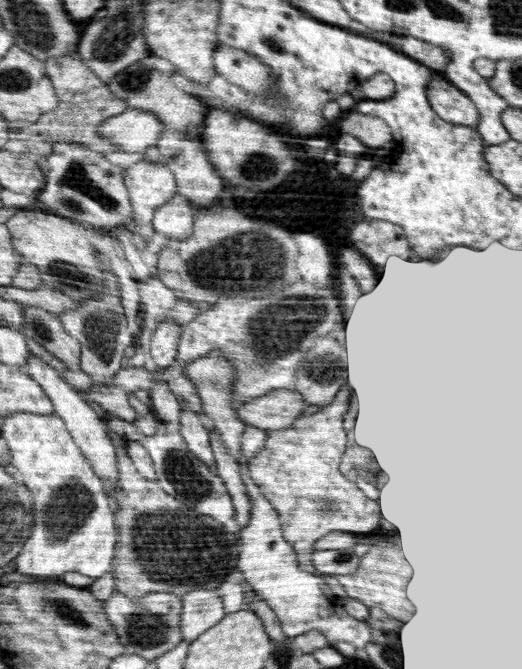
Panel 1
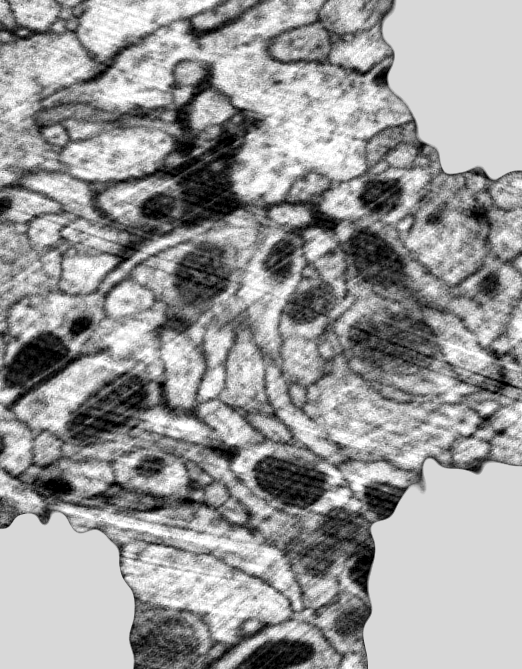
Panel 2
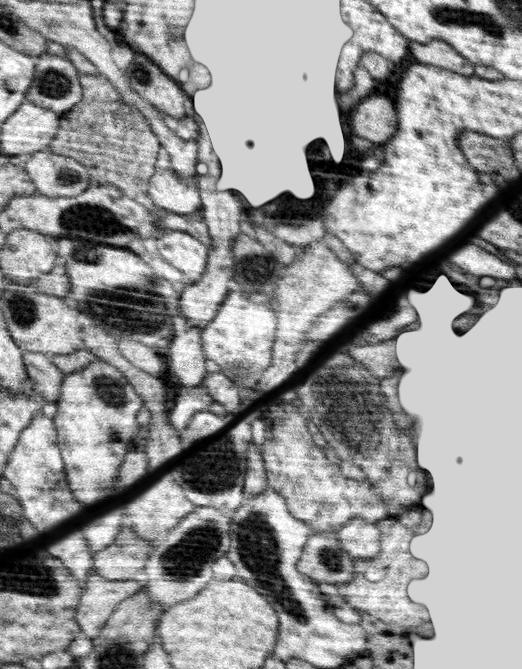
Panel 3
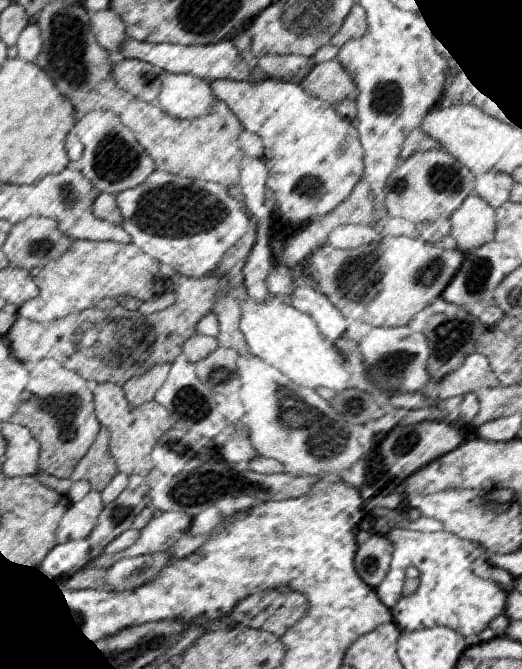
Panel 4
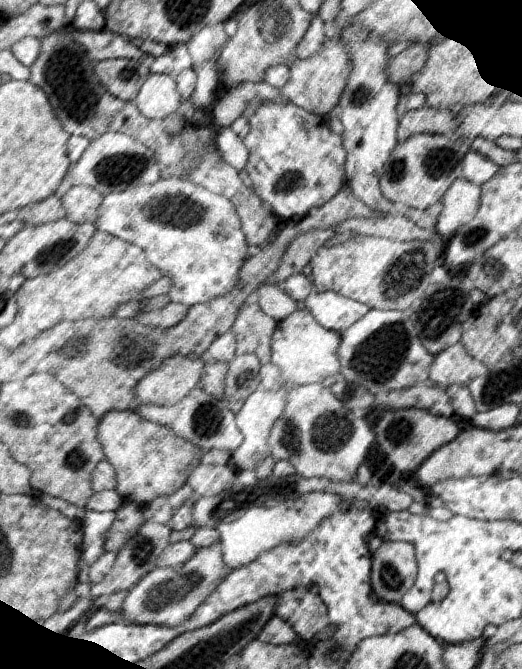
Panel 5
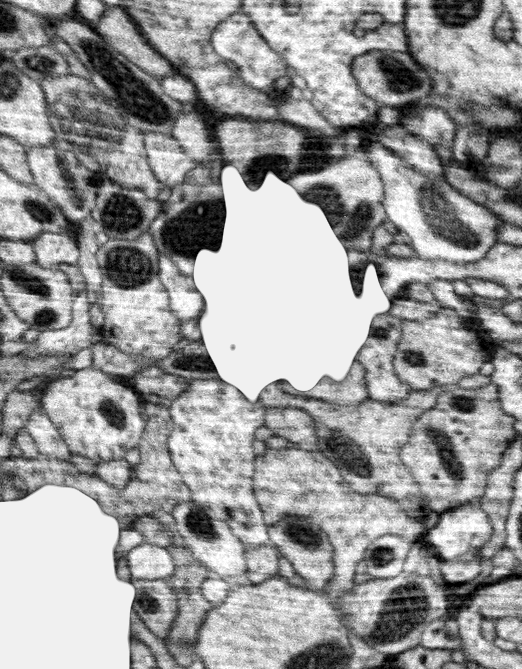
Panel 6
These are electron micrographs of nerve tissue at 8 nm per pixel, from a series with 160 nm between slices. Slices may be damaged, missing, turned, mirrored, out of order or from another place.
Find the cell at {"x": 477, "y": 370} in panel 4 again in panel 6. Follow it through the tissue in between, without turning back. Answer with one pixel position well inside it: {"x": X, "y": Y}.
{"x": 167, "y": 161}

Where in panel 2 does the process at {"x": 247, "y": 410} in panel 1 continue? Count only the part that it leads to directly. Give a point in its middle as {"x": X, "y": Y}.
{"x": 301, "y": 360}

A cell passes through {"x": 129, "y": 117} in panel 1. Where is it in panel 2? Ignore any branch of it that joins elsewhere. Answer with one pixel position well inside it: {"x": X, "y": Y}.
{"x": 44, "y": 231}

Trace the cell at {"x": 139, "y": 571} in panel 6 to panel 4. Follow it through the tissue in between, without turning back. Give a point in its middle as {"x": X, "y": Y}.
{"x": 184, "y": 98}

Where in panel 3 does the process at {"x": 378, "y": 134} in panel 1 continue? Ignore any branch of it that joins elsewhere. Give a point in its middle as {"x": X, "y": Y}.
{"x": 377, "y": 119}

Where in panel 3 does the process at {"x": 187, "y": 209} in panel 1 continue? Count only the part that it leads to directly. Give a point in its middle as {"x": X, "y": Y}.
{"x": 190, "y": 257}

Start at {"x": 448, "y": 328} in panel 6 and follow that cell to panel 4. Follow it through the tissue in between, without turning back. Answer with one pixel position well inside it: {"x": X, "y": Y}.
{"x": 131, "y": 435}

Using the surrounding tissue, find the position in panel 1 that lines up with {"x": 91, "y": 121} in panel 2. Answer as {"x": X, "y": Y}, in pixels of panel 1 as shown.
{"x": 279, "y": 49}

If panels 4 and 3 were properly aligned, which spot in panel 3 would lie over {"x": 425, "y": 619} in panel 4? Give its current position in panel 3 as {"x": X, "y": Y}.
{"x": 380, "y": 12}

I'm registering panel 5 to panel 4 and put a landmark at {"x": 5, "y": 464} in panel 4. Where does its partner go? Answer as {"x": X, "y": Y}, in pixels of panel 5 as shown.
{"x": 7, "y": 487}

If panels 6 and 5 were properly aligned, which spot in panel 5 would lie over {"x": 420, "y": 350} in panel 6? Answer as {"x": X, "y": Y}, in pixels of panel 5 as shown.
{"x": 161, "y": 458}

